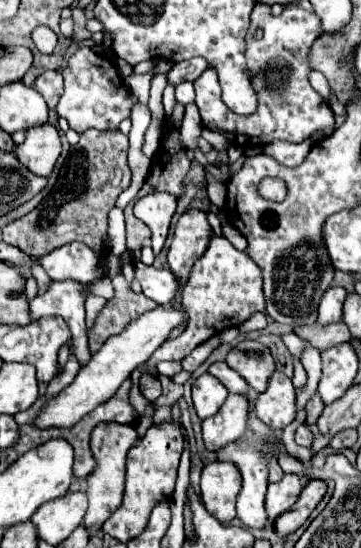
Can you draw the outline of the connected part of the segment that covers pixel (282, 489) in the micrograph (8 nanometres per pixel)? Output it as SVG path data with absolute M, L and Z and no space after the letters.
M286 474L280 482L268 484L268 494L266 494L266 512L270 516L270 520L278 518L280 514L288 512L294 502L298 500L302 492L302 484L298 476Z

